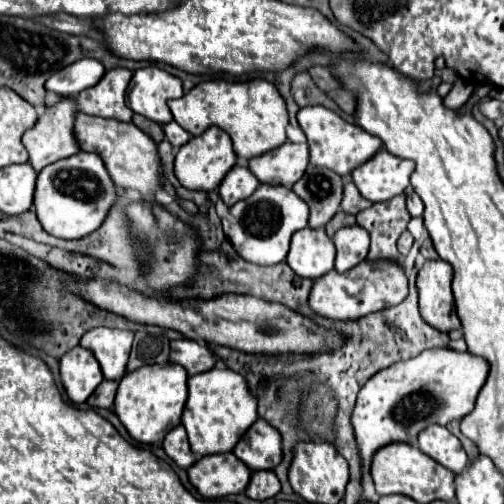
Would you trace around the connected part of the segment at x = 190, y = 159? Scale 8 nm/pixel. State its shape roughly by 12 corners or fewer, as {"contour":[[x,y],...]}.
{"contour":[[207,128],[183,144],[175,176],[189,190],[215,190],[235,166],[227,132]]}

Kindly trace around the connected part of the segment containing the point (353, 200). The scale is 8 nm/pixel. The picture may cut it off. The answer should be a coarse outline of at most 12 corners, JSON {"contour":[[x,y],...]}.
{"contour":[[353,182],[345,184],[341,210],[347,214],[359,214],[369,208]]}

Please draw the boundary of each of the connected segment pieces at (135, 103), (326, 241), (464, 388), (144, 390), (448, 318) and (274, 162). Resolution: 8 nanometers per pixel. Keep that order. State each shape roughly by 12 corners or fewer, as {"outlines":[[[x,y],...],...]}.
{"outlines":[[[157,66],[135,70],[127,96],[133,112],[157,124],[173,120],[167,100],[181,80]],[[325,228],[293,234],[287,264],[317,280],[333,270]],[[433,348],[371,376],[351,414],[361,458],[469,414],[489,364]],[[171,362],[121,378],[115,414],[133,440],[181,424],[187,370]],[[427,260],[417,274],[419,312],[441,332],[461,328],[453,268]],[[285,142],[249,160],[265,184],[291,188],[309,164],[309,146]]]}

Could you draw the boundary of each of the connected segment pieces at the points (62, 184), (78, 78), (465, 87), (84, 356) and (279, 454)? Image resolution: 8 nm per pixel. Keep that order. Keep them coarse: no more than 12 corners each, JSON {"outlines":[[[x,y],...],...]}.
{"outlines":[[[101,156],[39,172],[33,208],[57,238],[105,222],[119,194]],[[83,58],[51,76],[45,90],[77,96],[101,80],[99,60]],[[459,78],[443,98],[447,108],[458,109],[474,91],[474,85]],[[75,346],[61,358],[67,396],[81,404],[103,372],[93,352]],[[259,418],[233,454],[251,470],[283,458],[281,434]]]}

